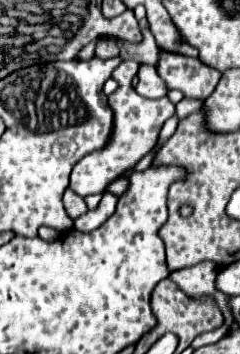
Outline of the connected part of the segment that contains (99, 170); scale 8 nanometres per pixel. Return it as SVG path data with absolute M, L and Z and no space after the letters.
M124 60L112 73L112 77L120 83L118 91L108 97L110 107L114 109L114 135L102 151L86 155L72 169L70 189L74 193L78 193L80 197L94 195L94 193L104 193L106 187L114 179L120 177L120 173L124 173L126 169L132 169L156 145L156 139L158 139L158 133L160 133L164 121L174 115L174 103L170 103L168 97L146 99L146 97L142 97L134 91L131 82L137 75L139 66L140 64L134 60Z

